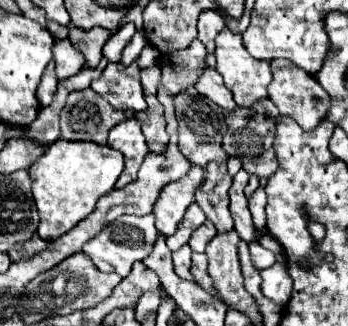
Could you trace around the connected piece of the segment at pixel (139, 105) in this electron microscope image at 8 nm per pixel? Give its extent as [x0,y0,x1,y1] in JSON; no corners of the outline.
[91,60,147,112]

